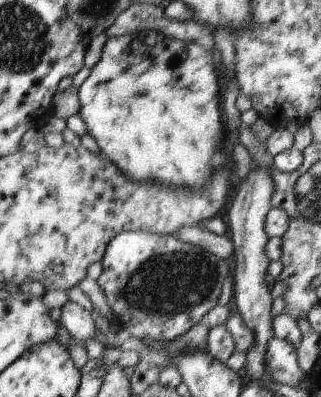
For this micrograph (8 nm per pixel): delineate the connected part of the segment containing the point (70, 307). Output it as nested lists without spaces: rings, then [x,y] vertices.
[[[68,300],[61,305],[59,323],[65,327],[75,343],[85,343],[95,335],[93,314],[73,301]]]

